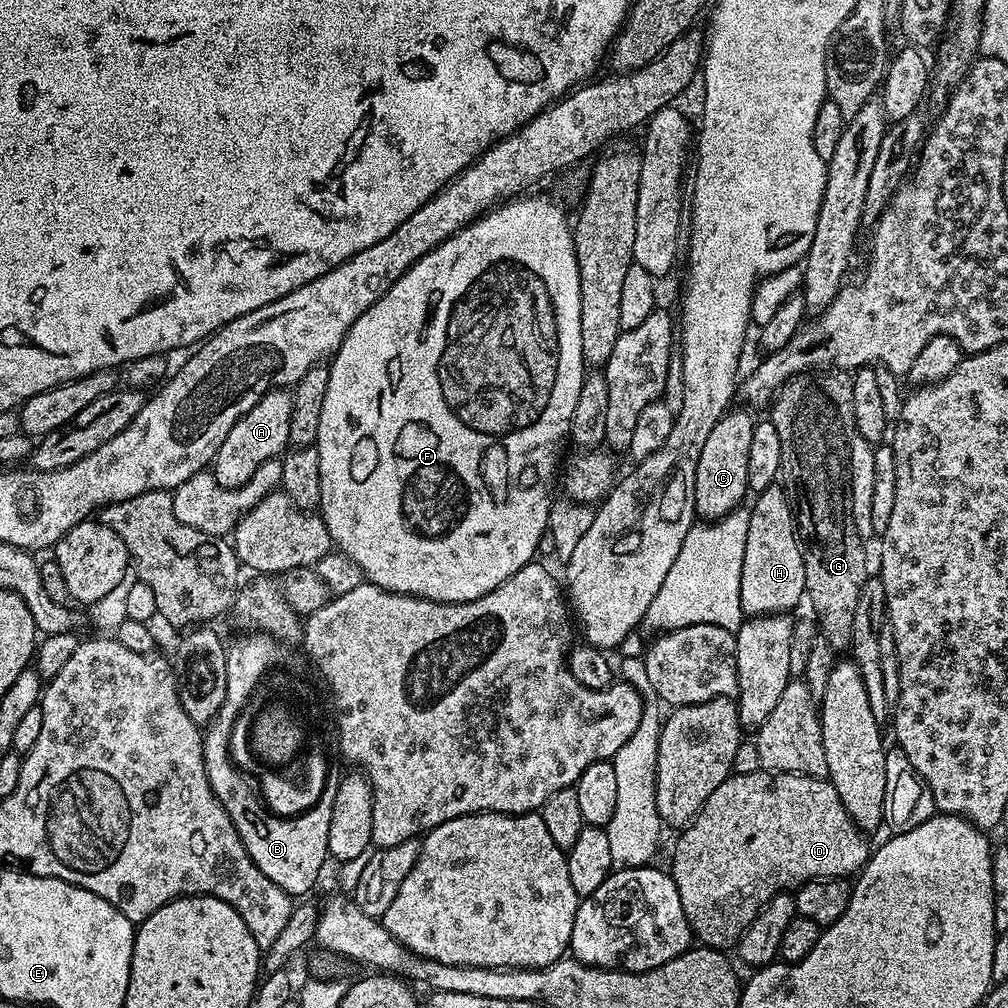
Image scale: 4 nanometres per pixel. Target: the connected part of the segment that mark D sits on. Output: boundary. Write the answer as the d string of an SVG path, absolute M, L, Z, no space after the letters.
M767 770L754 774L733 774L726 777L722 786L718 786L718 790L714 790L714 794L710 794L710 798L706 798L702 810L692 819L692 823L677 836L680 837L677 838L676 849L672 852L670 874L678 886L678 898L682 898L682 910L686 914L688 925L692 927L693 937L701 945L721 950L728 950L731 944L732 947L739 945L741 934L752 925L754 918L770 902L770 898L774 898L780 892L800 888L812 880L851 877L857 870L863 869L870 855L869 837L856 827L850 814L846 814L846 806L842 806L842 802L838 798L838 790L834 790L834 786L826 778L773 774Z

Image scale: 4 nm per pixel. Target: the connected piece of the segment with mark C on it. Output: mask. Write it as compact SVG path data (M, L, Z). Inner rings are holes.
M729 410L710 430L698 458L698 474L694 474L694 502L696 514L701 521L722 519L745 503L748 491L748 468L750 459L750 438L754 438L754 416L751 411ZM752 415L752 416L751 416Z

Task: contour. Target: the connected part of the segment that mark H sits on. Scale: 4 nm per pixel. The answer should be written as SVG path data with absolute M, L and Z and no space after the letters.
M779 483L762 490L753 500L748 508L750 530L746 530L740 605L748 618L784 614L806 596L806 566L802 566L802 550L796 537L794 505Z

